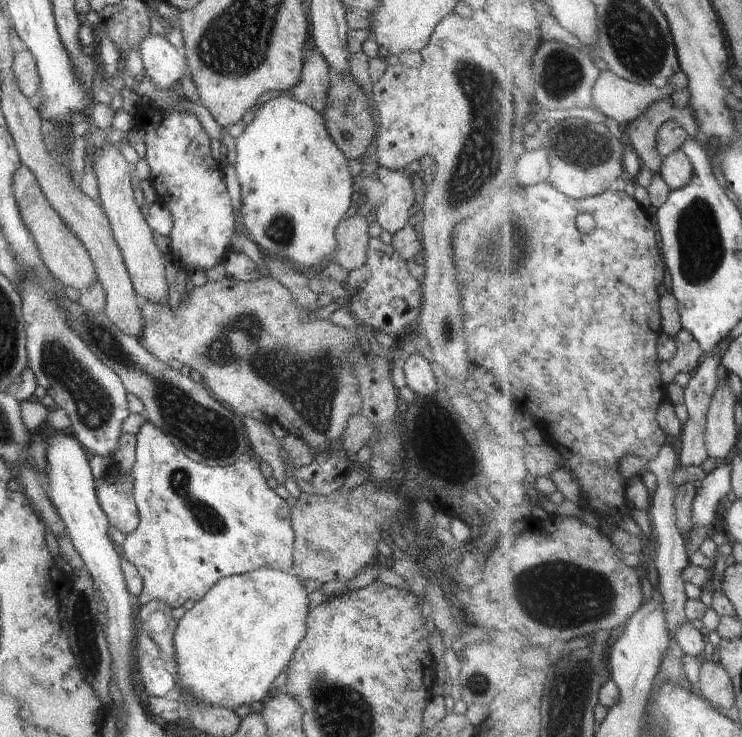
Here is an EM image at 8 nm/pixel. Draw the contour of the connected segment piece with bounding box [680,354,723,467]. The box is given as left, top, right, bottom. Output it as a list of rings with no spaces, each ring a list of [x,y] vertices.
[[[718,355],[707,356],[696,371],[685,391],[684,402],[688,406],[689,419],[683,430],[682,449],[680,452],[680,462],[682,467],[702,466],[711,454],[707,443],[707,426],[709,423],[709,412],[713,403],[713,396],[719,387],[719,368],[723,365],[723,357]]]

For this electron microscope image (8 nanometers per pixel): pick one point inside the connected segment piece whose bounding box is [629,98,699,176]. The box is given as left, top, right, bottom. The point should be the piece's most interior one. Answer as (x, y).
(643, 137)

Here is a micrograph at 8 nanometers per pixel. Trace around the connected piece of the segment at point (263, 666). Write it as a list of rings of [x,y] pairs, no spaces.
[[[258,568],[216,582],[177,622],[174,648],[180,677],[178,689],[188,690],[196,700],[234,710],[240,706],[261,705],[271,695],[274,680],[289,666],[296,648],[308,634],[306,620],[311,610],[308,595],[302,578],[274,568]]]

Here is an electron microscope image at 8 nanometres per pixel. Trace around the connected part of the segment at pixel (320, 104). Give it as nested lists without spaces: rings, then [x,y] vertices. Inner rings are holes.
[[[304,46],[300,82],[290,90],[289,95],[323,116],[332,73],[318,50],[307,49]]]

